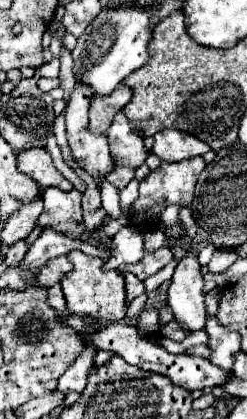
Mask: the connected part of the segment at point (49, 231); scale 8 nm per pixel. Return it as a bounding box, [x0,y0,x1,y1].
[22,227,110,277]

